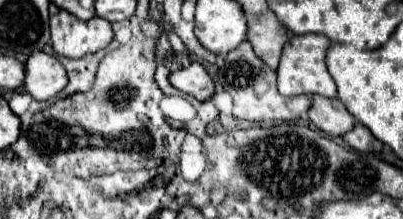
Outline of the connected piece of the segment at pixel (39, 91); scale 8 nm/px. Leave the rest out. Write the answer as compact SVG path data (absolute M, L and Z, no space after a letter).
M45 52L33 54L25 68L25 90L37 100L51 100L67 86L67 72L55 56Z

